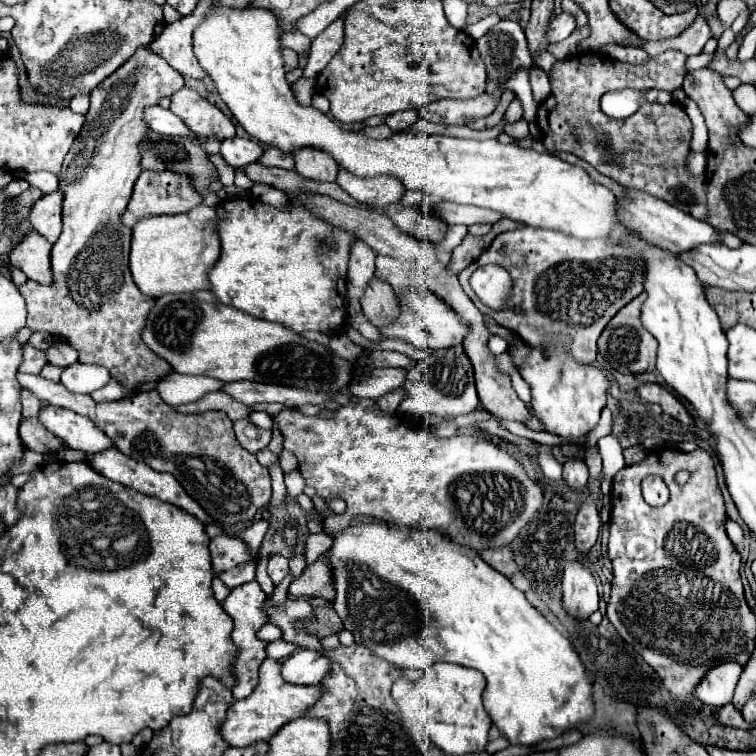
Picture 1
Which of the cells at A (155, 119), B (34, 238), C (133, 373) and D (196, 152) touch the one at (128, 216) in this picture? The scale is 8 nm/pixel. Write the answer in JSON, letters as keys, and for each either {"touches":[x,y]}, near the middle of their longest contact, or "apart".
{"A":"apart","B":"apart","C":{"touches":[127,203]},"D":{"touches":[176,174]}}

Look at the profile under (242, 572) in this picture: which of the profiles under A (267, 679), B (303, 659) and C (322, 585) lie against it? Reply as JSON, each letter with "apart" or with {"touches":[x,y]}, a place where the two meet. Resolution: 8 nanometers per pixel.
{"A":"apart","B":"apart","C":"apart"}

